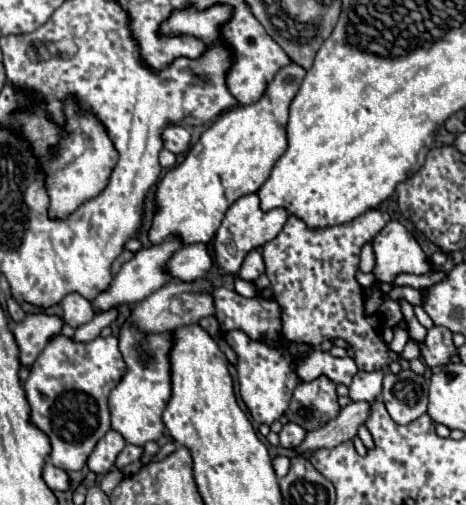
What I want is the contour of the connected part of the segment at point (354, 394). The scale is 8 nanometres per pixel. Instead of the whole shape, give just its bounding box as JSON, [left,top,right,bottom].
[350,371,384,401]

